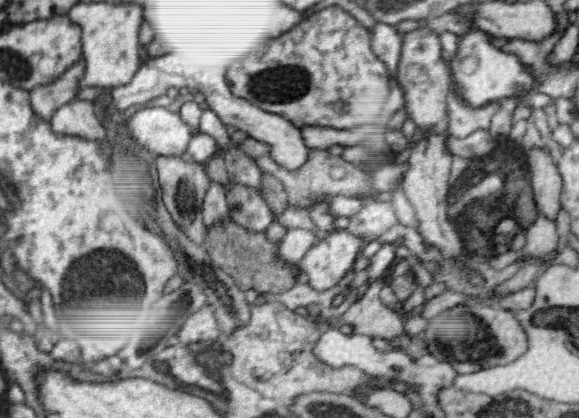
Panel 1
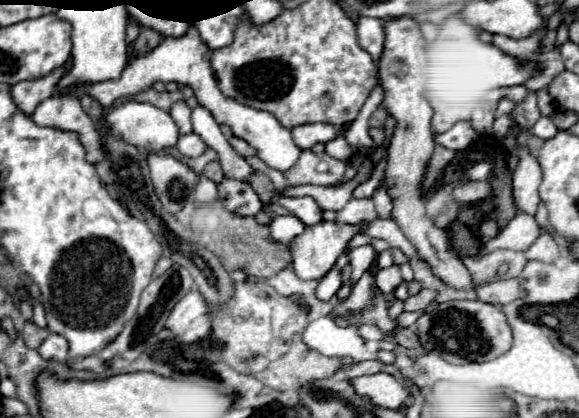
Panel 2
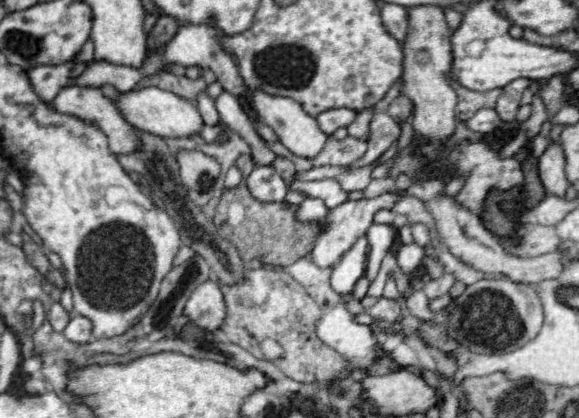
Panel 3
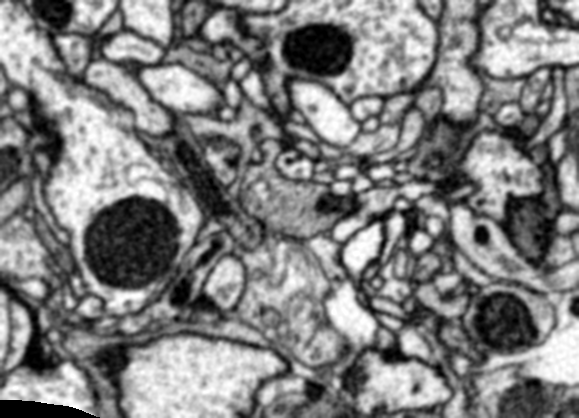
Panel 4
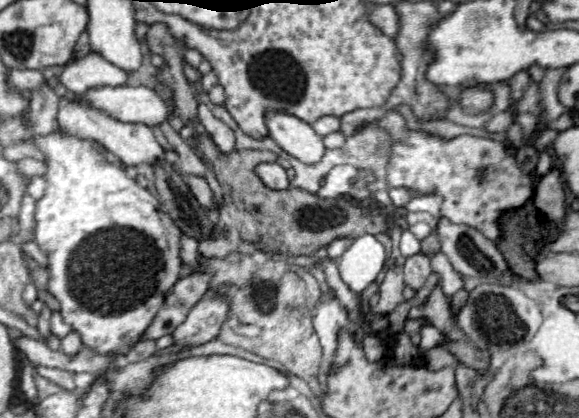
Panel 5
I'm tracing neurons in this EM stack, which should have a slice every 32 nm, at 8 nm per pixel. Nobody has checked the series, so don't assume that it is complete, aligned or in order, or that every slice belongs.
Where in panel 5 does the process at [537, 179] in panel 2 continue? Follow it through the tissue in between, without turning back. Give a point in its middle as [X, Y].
[550, 199]

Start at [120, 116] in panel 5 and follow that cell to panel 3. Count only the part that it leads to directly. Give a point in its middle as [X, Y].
[157, 111]

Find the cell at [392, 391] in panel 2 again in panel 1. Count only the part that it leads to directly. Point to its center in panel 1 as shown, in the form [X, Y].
[393, 405]

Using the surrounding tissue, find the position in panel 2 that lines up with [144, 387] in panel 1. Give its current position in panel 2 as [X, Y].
[139, 379]

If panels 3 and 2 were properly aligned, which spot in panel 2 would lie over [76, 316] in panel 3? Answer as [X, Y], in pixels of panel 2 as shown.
[50, 337]

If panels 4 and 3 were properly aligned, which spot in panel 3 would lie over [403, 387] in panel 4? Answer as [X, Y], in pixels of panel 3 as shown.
[395, 397]

